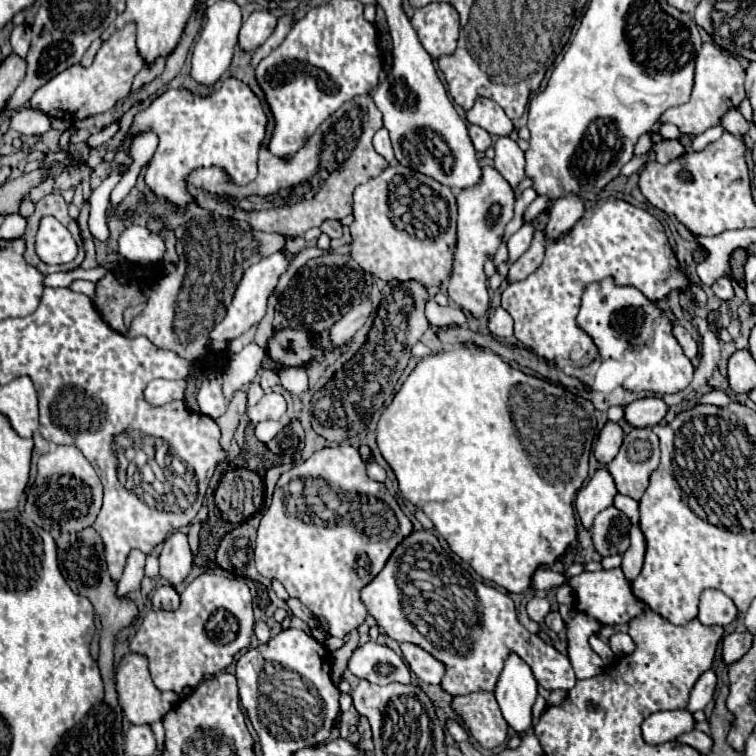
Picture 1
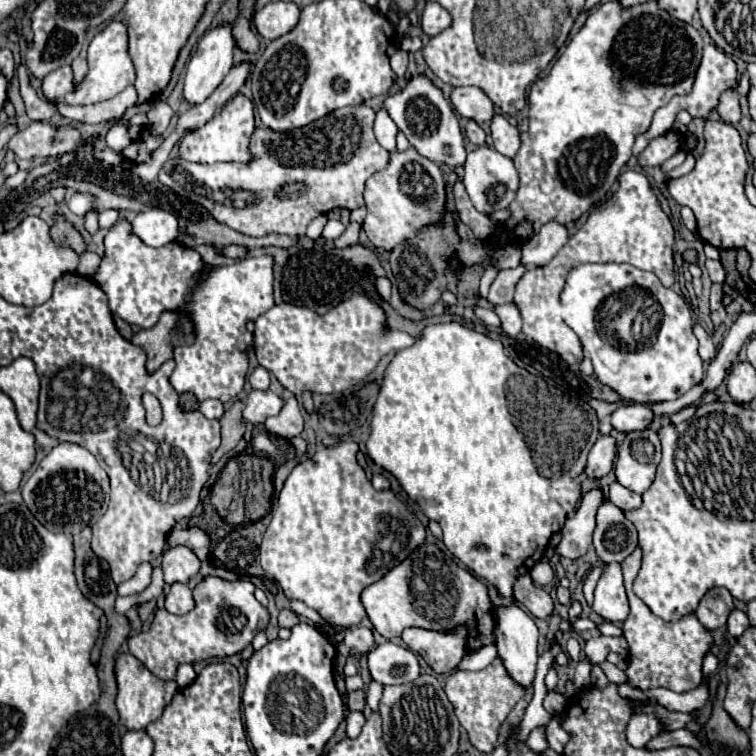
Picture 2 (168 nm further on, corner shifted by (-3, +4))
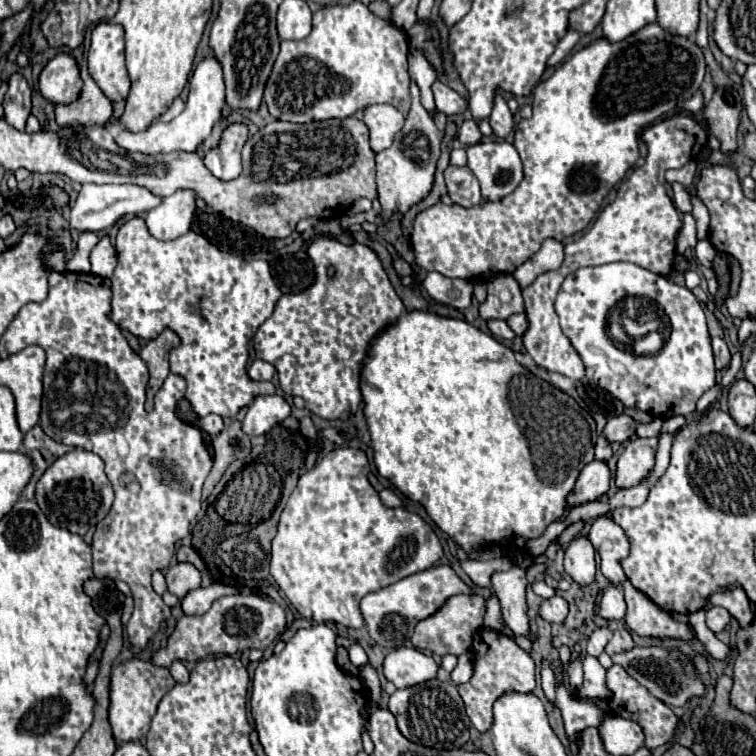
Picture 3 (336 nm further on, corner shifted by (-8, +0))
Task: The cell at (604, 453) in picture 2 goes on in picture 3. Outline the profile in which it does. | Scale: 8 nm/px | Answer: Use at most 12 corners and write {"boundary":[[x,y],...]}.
{"boundary":[[590,462],[580,472],[568,508],[598,500],[608,492],[606,462]]}

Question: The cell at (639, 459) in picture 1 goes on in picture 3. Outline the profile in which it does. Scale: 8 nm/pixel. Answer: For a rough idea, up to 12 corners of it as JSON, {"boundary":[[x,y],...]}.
{"boundary":[[658,438],[630,440],[616,486],[632,488],[652,470]]}

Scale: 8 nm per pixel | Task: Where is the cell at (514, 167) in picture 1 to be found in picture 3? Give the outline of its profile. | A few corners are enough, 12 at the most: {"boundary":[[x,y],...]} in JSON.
{"boundary":[[500,94],[488,122],[498,138],[514,130],[512,112]]}

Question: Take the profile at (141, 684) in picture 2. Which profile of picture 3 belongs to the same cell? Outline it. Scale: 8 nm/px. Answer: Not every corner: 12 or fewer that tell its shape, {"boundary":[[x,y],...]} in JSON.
{"boundary":[[138,658],[110,680],[108,722],[116,742],[144,738],[168,668]]}

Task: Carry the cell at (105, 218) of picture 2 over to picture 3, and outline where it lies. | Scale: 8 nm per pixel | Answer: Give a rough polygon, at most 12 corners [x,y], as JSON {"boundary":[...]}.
{"boundary":[[104,236],[90,252],[92,274],[112,276],[116,250]]}

